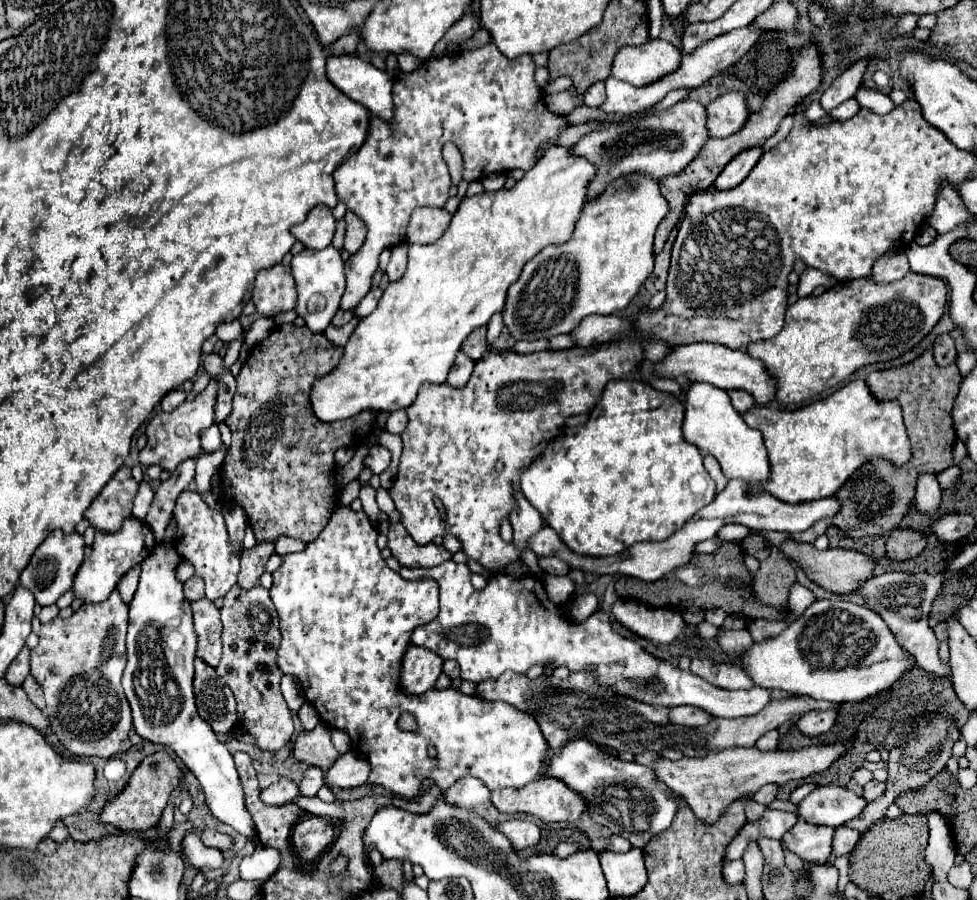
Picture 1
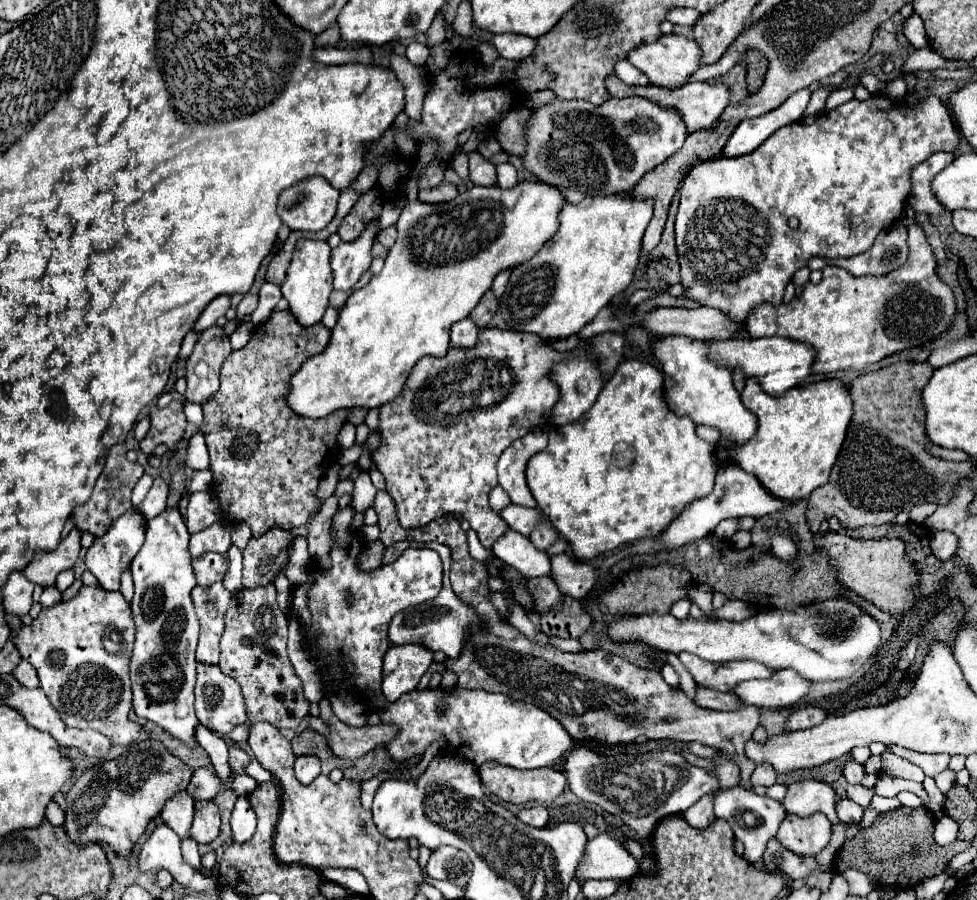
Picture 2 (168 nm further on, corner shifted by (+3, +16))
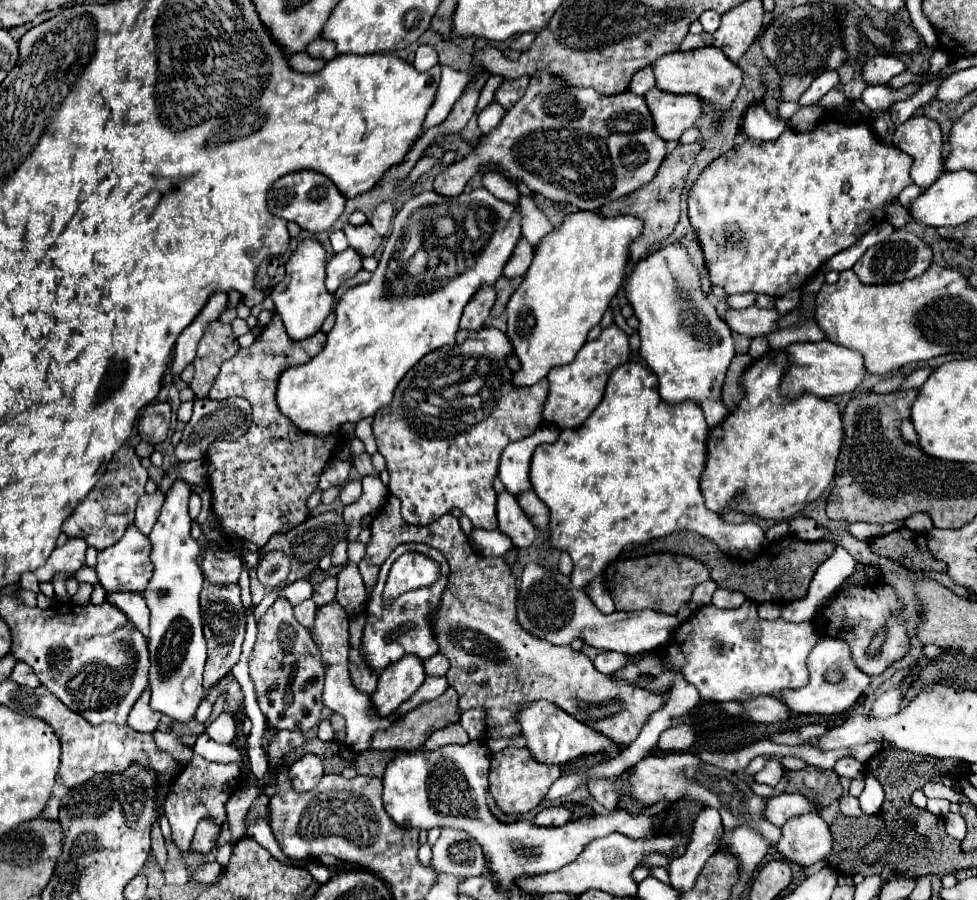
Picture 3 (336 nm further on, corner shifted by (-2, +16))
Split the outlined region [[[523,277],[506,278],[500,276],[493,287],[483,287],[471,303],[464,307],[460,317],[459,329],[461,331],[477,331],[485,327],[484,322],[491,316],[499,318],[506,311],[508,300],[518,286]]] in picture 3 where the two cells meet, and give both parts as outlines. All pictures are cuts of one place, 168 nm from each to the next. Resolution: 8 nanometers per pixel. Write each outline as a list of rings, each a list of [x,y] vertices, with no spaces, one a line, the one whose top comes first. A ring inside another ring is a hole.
[[[503,275],[500,276],[499,280],[496,280],[493,284],[493,291],[496,291],[495,302],[489,316],[499,318],[506,311],[508,300],[514,290],[520,286],[521,280],[523,280],[523,277],[511,279]]]
[[[483,287],[471,303],[464,307],[460,317],[459,329],[461,331],[477,331],[485,327],[484,322],[489,318],[490,310],[495,302],[496,291],[493,287]]]

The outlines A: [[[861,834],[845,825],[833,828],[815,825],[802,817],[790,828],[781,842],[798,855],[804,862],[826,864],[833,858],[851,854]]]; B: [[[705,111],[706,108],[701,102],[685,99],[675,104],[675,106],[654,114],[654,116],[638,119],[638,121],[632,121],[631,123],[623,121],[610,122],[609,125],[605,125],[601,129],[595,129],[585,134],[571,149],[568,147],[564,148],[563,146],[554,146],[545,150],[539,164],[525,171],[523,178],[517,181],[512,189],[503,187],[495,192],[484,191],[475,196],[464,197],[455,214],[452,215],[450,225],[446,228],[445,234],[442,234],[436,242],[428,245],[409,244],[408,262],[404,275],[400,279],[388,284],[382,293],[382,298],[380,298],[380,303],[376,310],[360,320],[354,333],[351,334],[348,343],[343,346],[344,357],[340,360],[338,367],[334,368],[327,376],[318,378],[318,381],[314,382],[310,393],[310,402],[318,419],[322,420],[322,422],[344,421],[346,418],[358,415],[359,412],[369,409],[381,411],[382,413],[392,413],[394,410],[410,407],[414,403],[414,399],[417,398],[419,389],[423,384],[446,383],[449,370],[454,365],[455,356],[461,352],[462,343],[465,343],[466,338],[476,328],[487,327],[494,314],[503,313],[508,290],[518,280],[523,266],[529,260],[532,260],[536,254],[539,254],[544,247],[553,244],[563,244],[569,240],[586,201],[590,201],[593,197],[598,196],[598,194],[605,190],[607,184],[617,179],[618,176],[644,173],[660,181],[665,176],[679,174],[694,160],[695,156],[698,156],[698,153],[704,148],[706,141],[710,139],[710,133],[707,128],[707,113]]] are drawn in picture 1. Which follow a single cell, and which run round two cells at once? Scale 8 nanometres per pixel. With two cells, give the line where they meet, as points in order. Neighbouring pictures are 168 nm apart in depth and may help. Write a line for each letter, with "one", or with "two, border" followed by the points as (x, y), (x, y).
A: two, border (835, 829), (831, 842), (832, 858)
B: two, border (570, 150), (577, 155), (587, 158), (596, 166), (596, 171), (587, 187), (587, 200)

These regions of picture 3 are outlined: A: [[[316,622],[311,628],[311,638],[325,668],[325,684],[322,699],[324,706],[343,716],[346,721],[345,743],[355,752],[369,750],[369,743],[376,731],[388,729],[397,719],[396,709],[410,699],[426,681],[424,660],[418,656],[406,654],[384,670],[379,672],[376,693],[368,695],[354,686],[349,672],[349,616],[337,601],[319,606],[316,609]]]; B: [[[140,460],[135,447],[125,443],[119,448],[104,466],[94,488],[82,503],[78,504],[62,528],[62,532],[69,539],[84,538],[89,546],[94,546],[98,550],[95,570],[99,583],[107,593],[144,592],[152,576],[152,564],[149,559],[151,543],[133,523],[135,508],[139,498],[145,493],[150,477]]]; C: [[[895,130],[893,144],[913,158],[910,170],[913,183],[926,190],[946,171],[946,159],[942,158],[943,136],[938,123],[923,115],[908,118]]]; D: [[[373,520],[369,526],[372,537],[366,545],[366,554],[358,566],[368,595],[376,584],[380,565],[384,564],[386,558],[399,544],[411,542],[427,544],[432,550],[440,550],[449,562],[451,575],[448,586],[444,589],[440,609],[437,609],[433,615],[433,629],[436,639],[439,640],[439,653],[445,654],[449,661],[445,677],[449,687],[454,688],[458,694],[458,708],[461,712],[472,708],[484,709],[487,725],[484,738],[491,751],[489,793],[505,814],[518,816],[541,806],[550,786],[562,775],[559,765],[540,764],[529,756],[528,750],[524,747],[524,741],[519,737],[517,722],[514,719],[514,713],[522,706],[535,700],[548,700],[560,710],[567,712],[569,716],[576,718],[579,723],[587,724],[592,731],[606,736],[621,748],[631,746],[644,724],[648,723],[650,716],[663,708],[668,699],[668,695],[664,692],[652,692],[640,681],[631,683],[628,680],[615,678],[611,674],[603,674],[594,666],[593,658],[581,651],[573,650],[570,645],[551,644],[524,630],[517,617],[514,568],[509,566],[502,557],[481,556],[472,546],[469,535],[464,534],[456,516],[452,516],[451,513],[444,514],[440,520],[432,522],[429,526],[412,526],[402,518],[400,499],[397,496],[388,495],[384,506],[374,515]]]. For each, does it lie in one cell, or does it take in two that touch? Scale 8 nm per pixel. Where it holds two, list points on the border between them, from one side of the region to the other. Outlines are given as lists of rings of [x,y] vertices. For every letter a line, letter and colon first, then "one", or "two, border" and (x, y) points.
A: two, border (369, 695), (368, 698), (377, 713), (382, 716), (393, 714)
B: two, border (132, 523), (124, 529), (119, 540), (98, 551)
C: one
D: two, border (523, 747), (509, 745), (491, 753)

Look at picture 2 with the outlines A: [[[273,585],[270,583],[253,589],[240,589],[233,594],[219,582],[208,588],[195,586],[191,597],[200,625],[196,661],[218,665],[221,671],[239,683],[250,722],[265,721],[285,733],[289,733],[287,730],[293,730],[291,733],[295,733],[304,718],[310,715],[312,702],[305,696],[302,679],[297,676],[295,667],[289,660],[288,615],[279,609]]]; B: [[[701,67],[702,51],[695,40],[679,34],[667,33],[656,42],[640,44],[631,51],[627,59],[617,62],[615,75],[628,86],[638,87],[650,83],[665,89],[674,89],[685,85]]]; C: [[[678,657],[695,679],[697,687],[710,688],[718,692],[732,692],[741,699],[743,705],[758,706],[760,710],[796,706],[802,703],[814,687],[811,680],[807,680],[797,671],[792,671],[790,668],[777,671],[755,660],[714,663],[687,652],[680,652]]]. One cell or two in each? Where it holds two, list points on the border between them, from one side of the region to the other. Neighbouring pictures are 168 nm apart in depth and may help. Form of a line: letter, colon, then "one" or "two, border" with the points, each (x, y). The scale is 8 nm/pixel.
A: two, border (233, 594), (223, 616), (224, 628), (219, 640), (220, 654), (218, 664)
B: two, border (628, 59), (630, 63), (647, 76), (648, 82)
C: two, border (778, 671), (768, 678), (753, 678), (741, 681), (734, 688), (734, 692)

